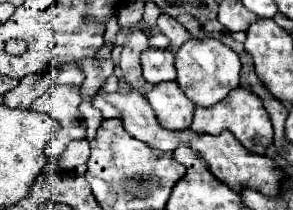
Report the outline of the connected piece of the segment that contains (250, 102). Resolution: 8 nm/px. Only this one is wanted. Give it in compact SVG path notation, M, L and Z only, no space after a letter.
M236 88L232 90L232 94L228 94L228 98L224 98L224 102L220 102L220 106L210 106L208 110L196 106L194 112L194 120L192 120L192 130L196 132L208 132L208 134L220 134L224 130L230 130L240 144L250 150L252 154L266 154L272 148L274 142L274 132L272 132L272 124L270 124L270 116L266 114L260 98L256 98L252 92Z

